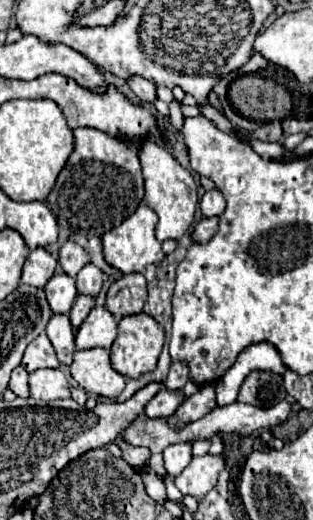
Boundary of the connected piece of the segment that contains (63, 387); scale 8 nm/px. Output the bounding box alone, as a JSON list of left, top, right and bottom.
[30,369,70,401]

